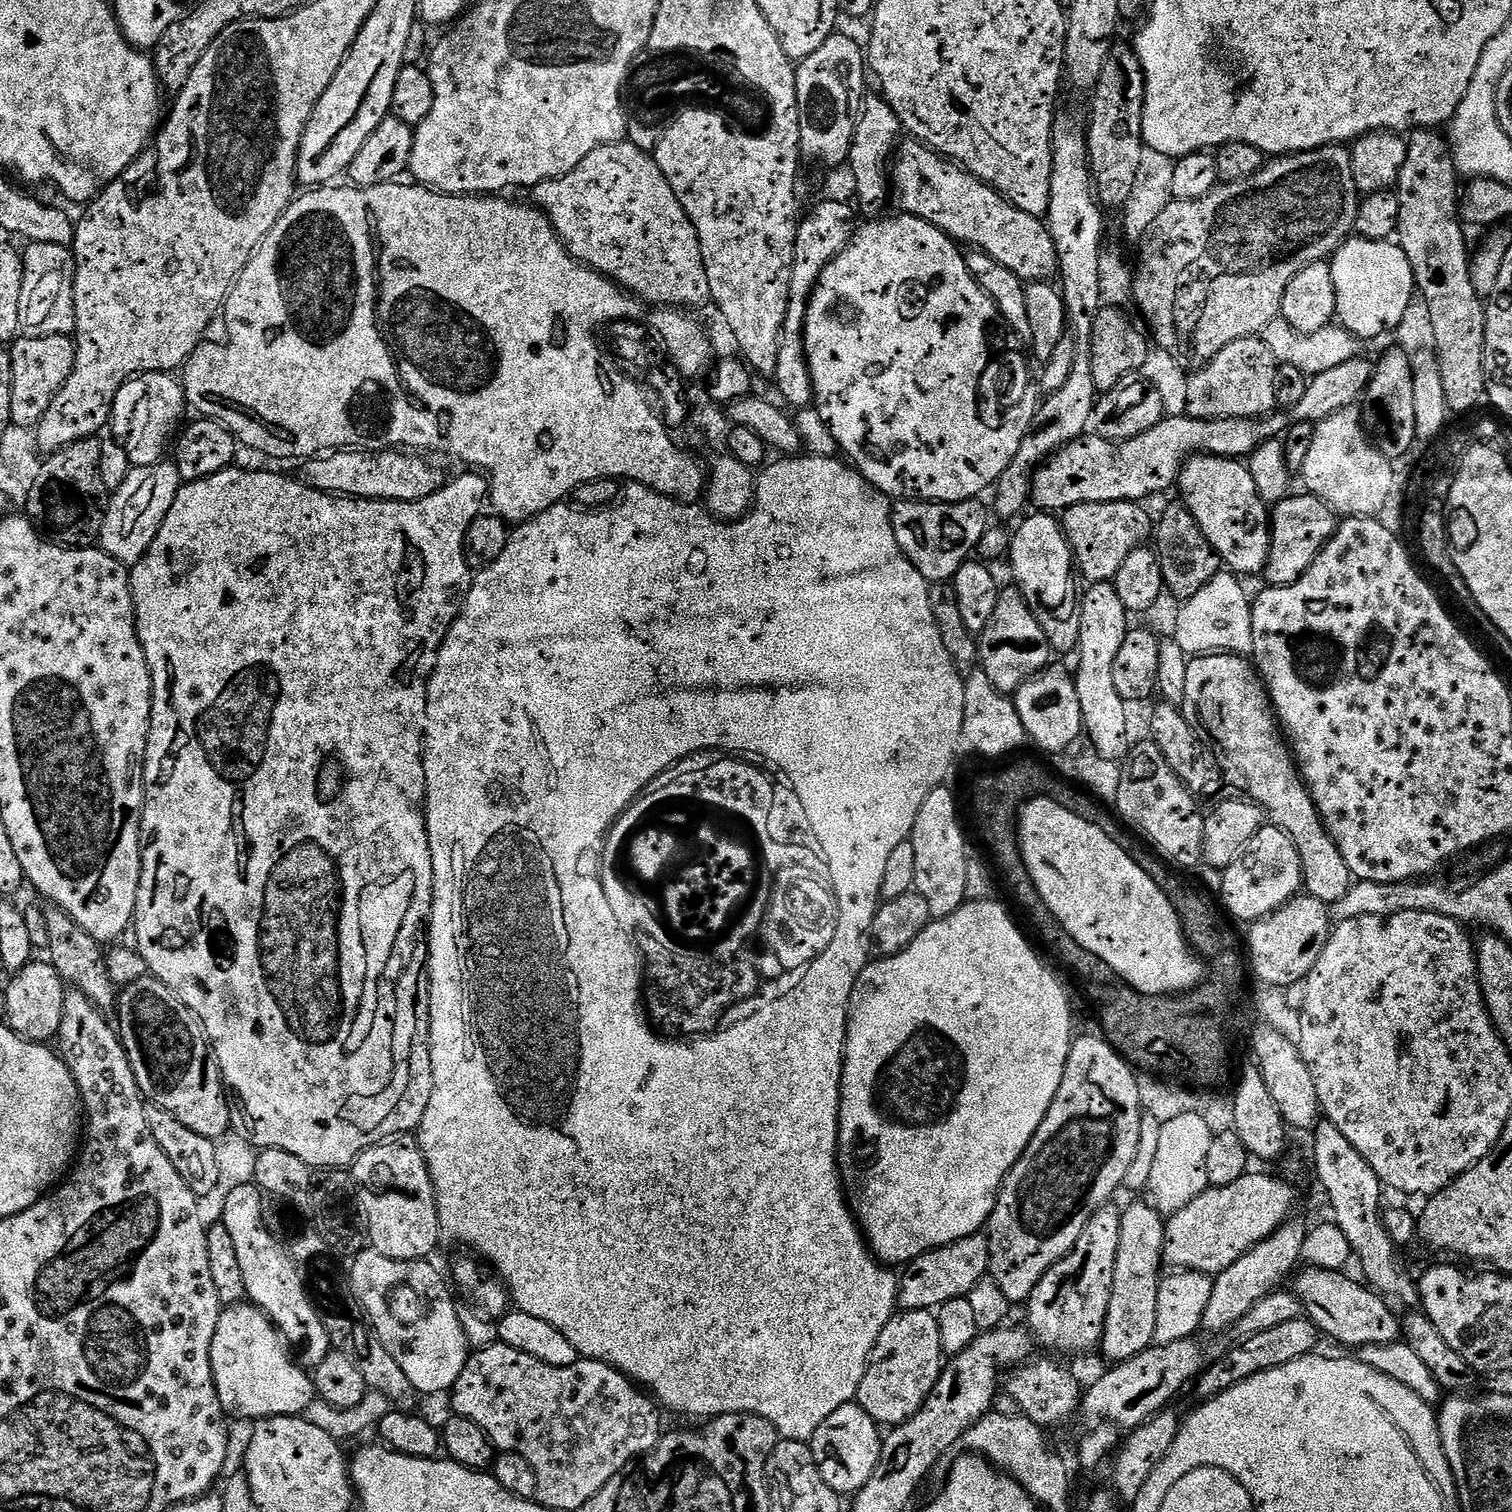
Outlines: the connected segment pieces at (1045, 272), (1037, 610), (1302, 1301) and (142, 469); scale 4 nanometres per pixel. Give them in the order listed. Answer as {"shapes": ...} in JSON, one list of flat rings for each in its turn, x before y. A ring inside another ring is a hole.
{"shapes":[[[908,138,895,149,890,161,890,196,901,213,917,216,933,224,957,242,965,240,973,249,990,254,994,262,1002,262,1006,270,1018,274,1018,278,1025,282,1040,282,1052,272,1057,271,1056,251,1054,242,1048,233,1047,223,1041,217,1031,216,1018,210,1009,200,1005,200,1000,193,995,192,989,184,984,184,972,172,961,165,940,155,927,144,921,144,915,138]],[[1044,510,1035,514,1026,517,1016,532,1014,528,1011,533,1012,546,1007,559,1012,560,1012,576,1016,579,1013,581,1026,598,1034,618,1038,618,1038,626,1042,626,1042,634,1046,634,1053,653,1075,653,1080,642,1080,600,1078,592,1076,596,1072,547,1064,536,1061,521,1052,517,1055,515]],[[1305,1267,1295,1273,1291,1291,1303,1315,1332,1340,1359,1350,1367,1344,1395,1344,1401,1339,1400,1320,1388,1309,1389,1301,1371,1287,1350,1282,1341,1271]],[[164,463,133,467,120,488,113,491,107,501,98,544,109,556,125,566,137,564,150,550,178,490,182,487,175,463]]]}

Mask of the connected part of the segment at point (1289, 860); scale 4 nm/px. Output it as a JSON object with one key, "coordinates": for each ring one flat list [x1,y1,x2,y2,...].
{"coordinates":[[1271,826,1260,828,1258,834,1254,834,1254,838,1250,838,1250,842,1240,851,1238,858,1234,858,1234,862,1223,869,1221,876,1224,877,1220,880,1219,899,1223,911,1233,921,1261,920,1301,895,1304,886,1302,862,1294,842,1290,842,1282,829]]}

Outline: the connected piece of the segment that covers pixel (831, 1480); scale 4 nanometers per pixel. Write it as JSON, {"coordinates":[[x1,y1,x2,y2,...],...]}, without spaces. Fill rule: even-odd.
{"coordinates":[[853,1402,834,1410,834,1414,830,1414,830,1418,818,1426,812,1435,810,1447,814,1462,818,1462,818,1470,822,1470,822,1478,826,1478,829,1486,841,1494,855,1494,863,1490,866,1482,870,1482,870,1474,874,1474,880,1461,881,1443,881,1425]]}

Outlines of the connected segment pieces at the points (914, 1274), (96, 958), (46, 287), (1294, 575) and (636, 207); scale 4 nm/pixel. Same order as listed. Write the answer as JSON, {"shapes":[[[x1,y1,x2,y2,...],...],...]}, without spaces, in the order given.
{"shapes":[[[977,1234,966,1236,961,1240,955,1240,953,1244,947,1244,941,1248,935,1248,929,1252,922,1253,918,1258,908,1261,903,1265,898,1276,898,1287,896,1290,896,1303,903,1311,922,1312,925,1310,939,1309,941,1304,947,1300,958,1300,967,1297,970,1290,988,1276,988,1238,987,1235]],[[48,906,43,909,43,921,45,934,43,939,48,942,47,963,54,966,54,970,60,975,65,985,71,986,75,991,86,994,90,1002,99,1008,101,1012,108,1014,115,1009,118,1003,118,986,110,978,106,970,105,949,66,910,55,906]],[[33,244,23,249,24,277,20,295,21,329,38,336,71,337,76,330,76,317,72,307,72,277,74,256,62,245]],[[1290,494,1281,500,1270,512,1270,527,1272,529,1272,545,1268,555,1268,564,1262,576,1268,579,1272,586,1292,584,1314,562,1314,558,1328,544,1329,538,1336,532,1337,513,1328,507,1326,502,1311,494,1296,496]],[[630,142,598,146,598,150,586,154,574,170,557,180,543,180,536,185,534,195,535,207,548,217,571,256,619,284,645,305,683,306,693,310,699,304,707,305,711,301,700,239,692,220,678,202,674,190,670,190,670,182,666,182,655,159,638,146]]]}

